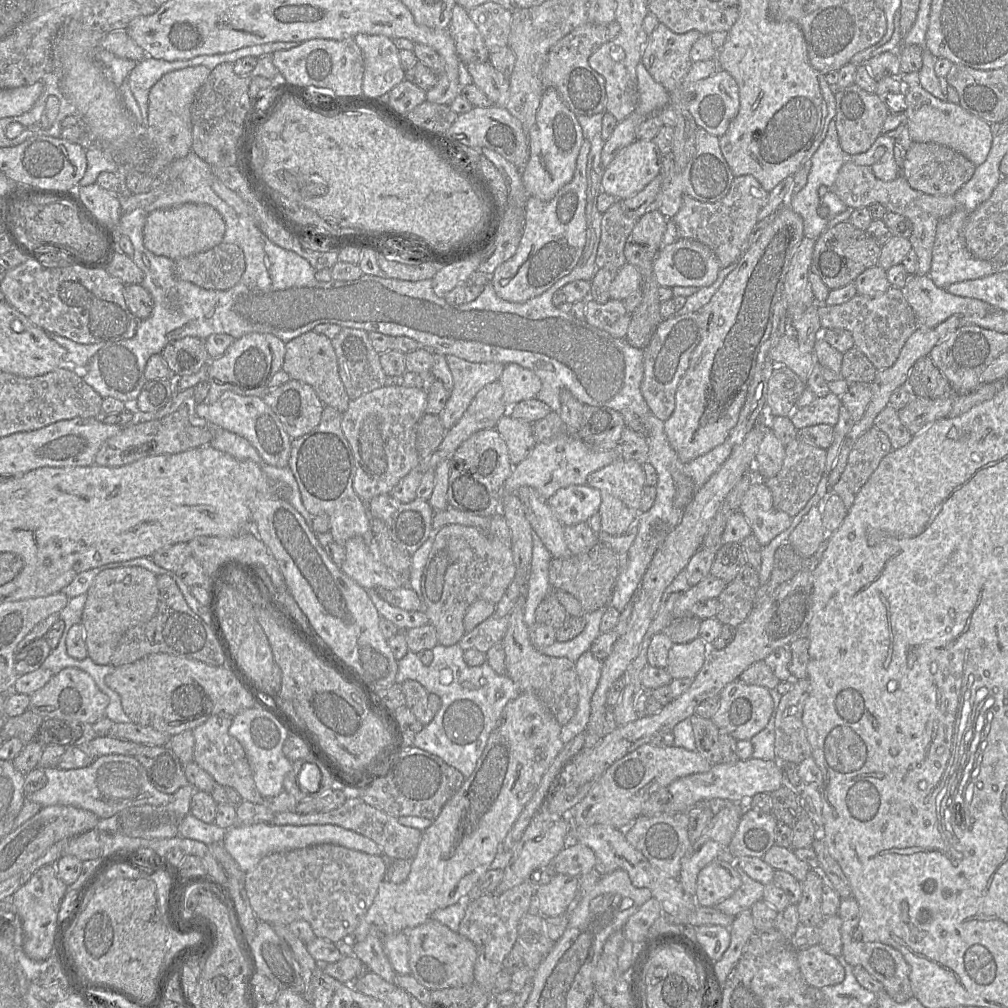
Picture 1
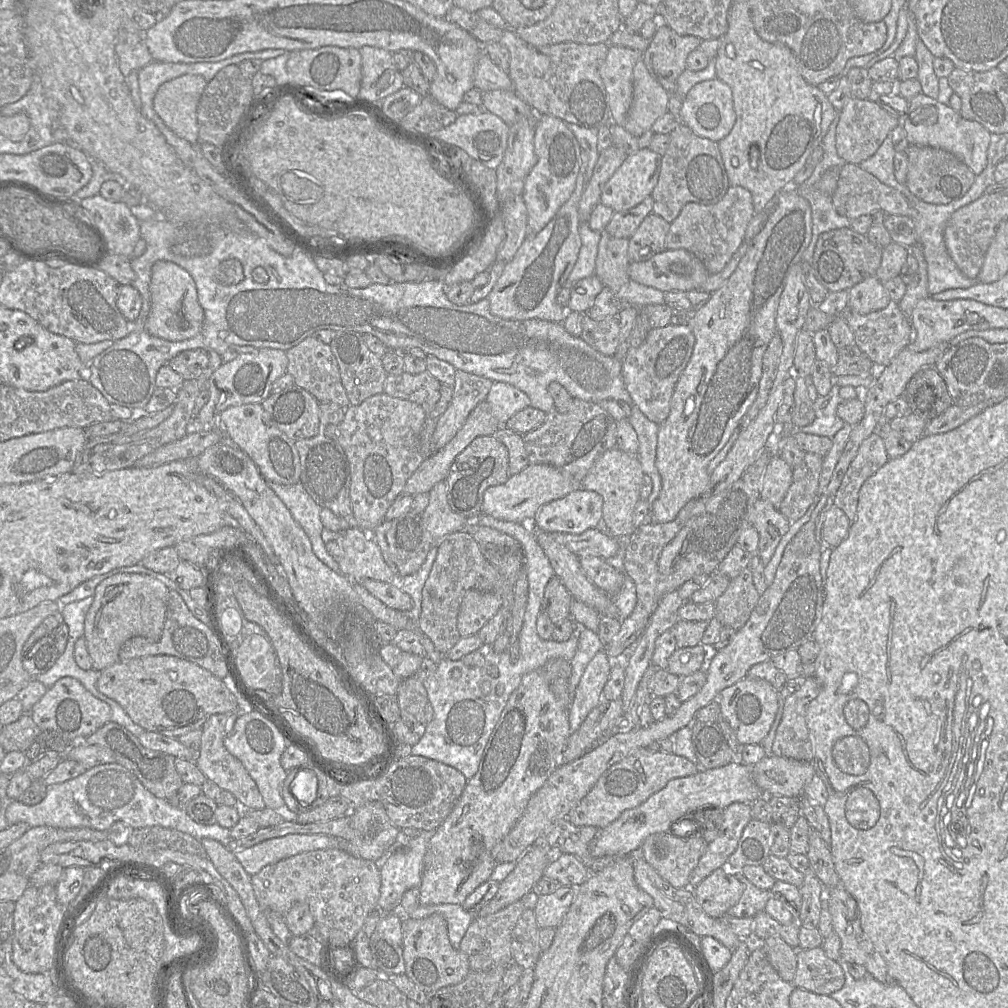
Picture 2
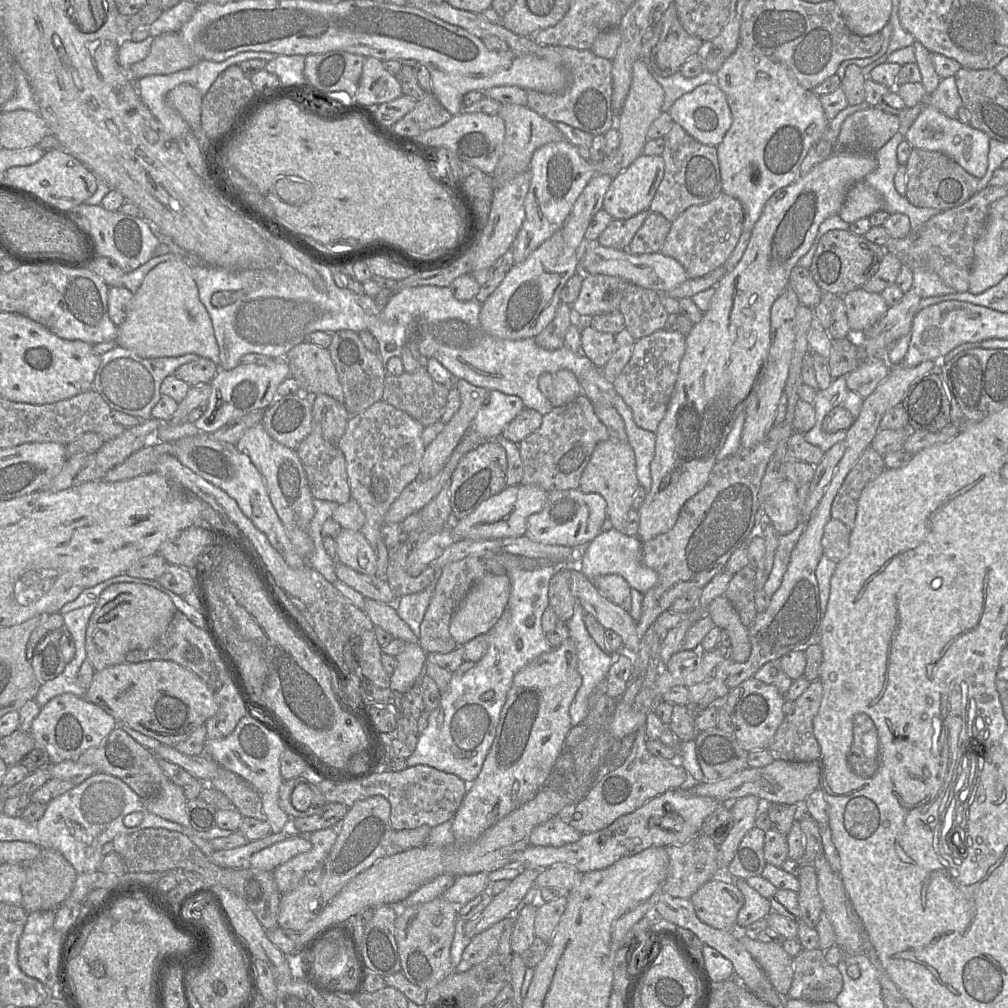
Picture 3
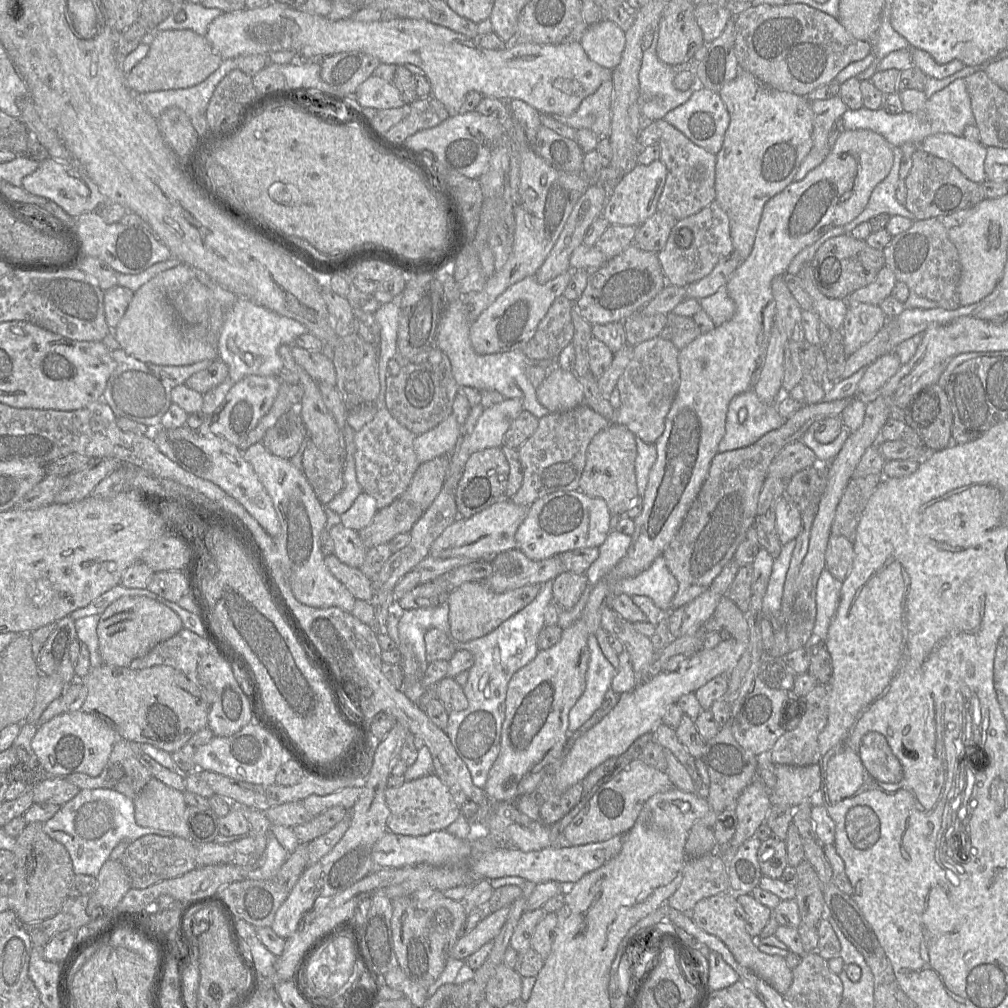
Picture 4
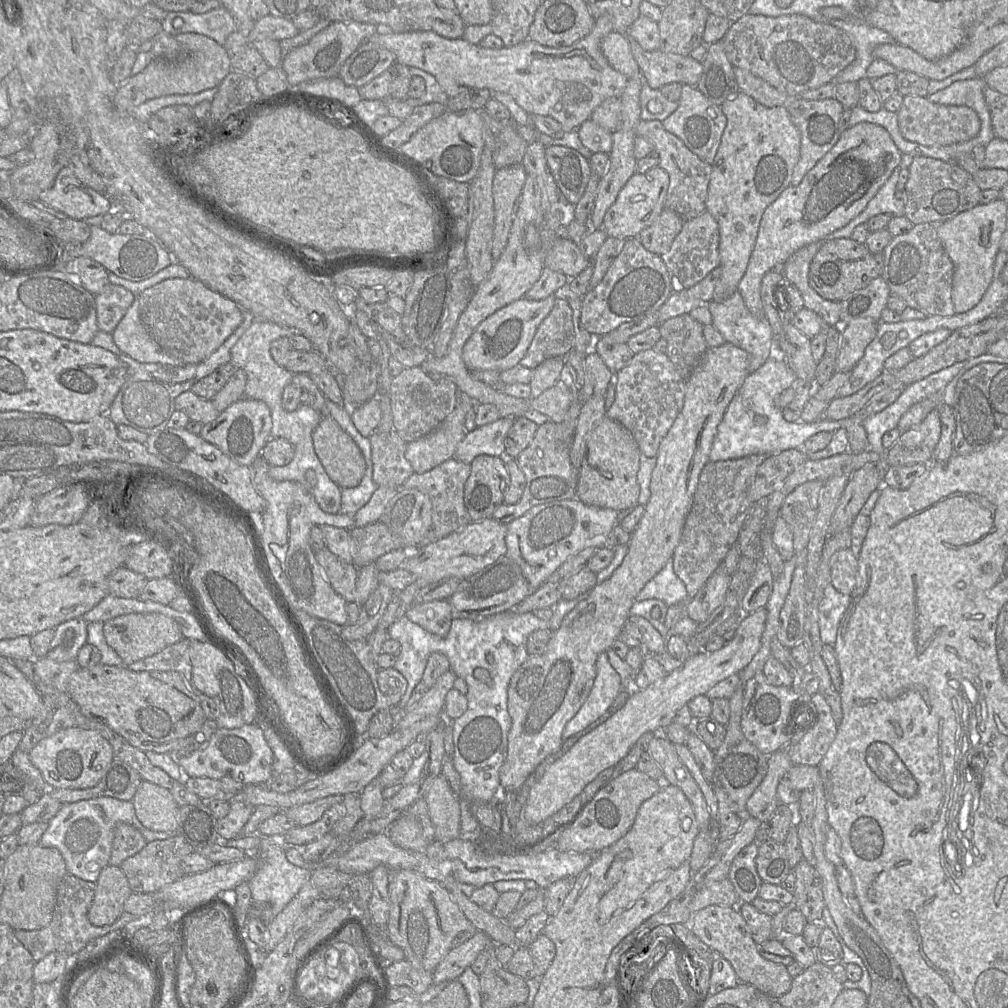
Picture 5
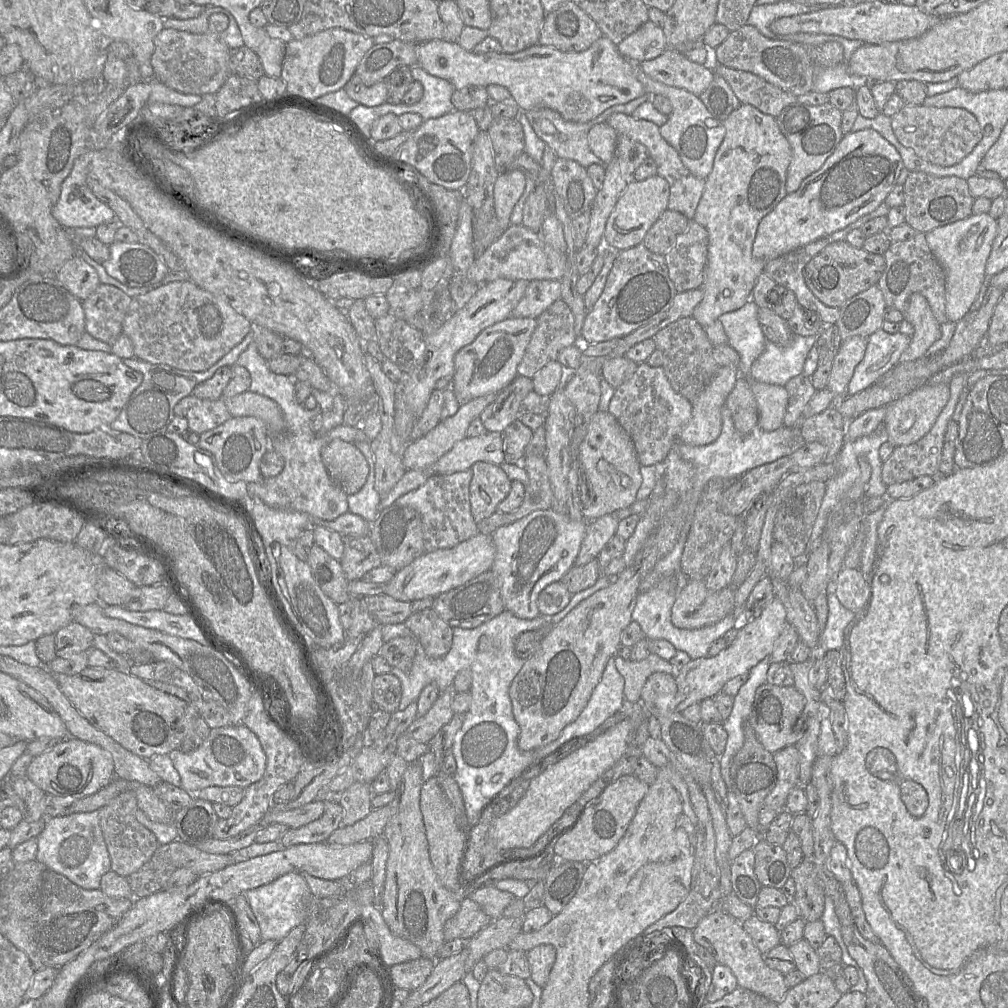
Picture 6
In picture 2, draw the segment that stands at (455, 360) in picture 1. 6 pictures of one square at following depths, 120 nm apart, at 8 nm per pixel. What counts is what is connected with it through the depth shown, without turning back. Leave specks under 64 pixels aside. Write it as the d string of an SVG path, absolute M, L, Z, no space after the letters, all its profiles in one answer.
M456 369L453 396L447 410L437 419L433 452L444 447L462 428L471 411L486 397L494 381Z

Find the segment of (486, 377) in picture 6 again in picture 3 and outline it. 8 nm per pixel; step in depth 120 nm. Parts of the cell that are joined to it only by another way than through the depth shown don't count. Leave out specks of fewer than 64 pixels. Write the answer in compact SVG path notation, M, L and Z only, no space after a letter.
M556 231L523 262L514 264L497 289L482 304L479 320L484 331L500 339L534 338L554 319L561 302L560 292L567 281L577 273L577 265L577 253L564 248L562 231Z

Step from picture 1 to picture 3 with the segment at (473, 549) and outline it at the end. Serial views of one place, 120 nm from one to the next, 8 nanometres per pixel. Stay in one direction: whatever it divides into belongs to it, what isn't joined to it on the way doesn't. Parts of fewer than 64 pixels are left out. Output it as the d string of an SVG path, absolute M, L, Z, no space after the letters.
M467 557L449 563L441 569L440 577L437 580L428 608L420 624L419 645L426 654L446 654L458 646L449 631L451 617L472 585L486 573L483 560L477 557Z

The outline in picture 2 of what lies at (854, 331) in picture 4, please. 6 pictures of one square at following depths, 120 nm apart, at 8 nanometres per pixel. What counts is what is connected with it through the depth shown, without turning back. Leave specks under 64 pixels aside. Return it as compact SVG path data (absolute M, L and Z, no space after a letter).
M875 275L854 285L848 292L847 309L862 315L882 310L891 301L883 283Z

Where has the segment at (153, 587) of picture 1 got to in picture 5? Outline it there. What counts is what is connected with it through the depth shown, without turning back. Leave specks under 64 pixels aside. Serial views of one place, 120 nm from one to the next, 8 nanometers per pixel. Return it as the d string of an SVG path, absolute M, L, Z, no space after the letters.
M130 613L112 618L103 623L103 633L107 644L121 657L125 666L153 656L183 638L179 624L160 613Z

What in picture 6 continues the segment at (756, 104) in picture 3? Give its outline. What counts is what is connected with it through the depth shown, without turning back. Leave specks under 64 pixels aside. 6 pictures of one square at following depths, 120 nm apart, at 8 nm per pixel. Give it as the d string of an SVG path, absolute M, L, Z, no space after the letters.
M741 103L723 124L725 136L716 152L712 170L705 179L704 191L693 218L708 232L707 261L701 286L703 298L691 316L703 328L714 323L720 315L738 310L751 299L757 278L767 262L753 257L753 242L760 220L787 195L786 176L792 156L790 144L780 131L776 118L750 104Z

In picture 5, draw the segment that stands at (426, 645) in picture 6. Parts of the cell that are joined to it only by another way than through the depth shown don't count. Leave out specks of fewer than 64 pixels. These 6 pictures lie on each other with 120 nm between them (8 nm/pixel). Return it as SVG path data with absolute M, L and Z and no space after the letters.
M448 600L413 604L405 616L424 630L443 638L451 627L452 607Z

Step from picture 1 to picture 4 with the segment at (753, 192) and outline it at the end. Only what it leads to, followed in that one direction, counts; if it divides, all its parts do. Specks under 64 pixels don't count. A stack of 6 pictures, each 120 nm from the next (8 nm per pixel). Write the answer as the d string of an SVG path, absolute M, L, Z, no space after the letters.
M714 200L699 212L678 220L665 248L657 256L667 283L686 287L707 276L721 259L733 251L728 216Z

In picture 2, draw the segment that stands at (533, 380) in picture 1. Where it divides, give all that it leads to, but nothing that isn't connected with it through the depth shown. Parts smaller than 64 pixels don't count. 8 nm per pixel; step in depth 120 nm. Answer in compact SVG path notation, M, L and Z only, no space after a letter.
M494 382L485 401L500 425L530 405L526 393L505 382Z

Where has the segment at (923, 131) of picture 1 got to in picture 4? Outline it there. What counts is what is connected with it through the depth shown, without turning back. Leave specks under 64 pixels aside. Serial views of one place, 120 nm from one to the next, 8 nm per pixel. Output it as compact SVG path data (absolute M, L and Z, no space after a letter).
M939 133L925 138L917 150L951 162L973 182L983 184L987 180L984 168L987 147L981 142L970 141L964 136Z

